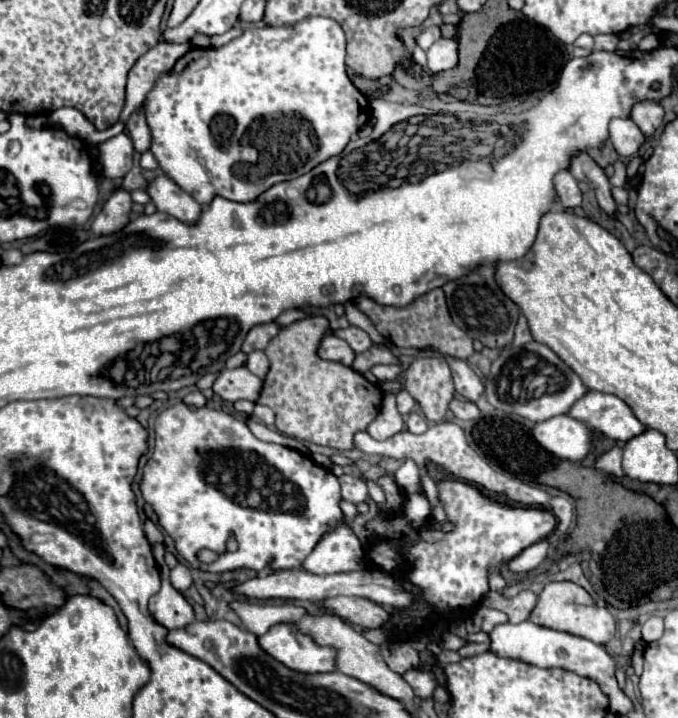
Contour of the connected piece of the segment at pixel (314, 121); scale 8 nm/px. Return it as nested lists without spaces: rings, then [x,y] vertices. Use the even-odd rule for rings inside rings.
[[[309,17],[309,19],[301,19],[293,25],[281,25],[281,27],[265,25],[265,27],[247,29],[247,31],[243,31],[241,37],[229,41],[227,45],[223,45],[219,49],[193,47],[181,59],[177,59],[177,63],[173,65],[171,71],[163,73],[155,81],[153,89],[147,93],[147,97],[143,101],[143,109],[145,109],[147,125],[151,131],[151,149],[149,151],[155,155],[155,159],[157,159],[159,167],[165,171],[165,175],[171,177],[181,189],[185,189],[201,205],[207,205],[215,195],[221,195],[231,201],[253,201],[253,197],[257,197],[259,193],[269,189],[269,185],[273,185],[277,181],[295,179],[295,177],[307,173],[309,169],[313,169],[313,165],[319,165],[321,161],[341,153],[341,149],[345,149],[345,145],[349,143],[351,133],[357,133],[361,129],[361,125],[367,123],[369,113],[371,113],[367,97],[351,83],[351,79],[347,77],[347,71],[345,71],[345,31],[337,21],[333,21],[329,17]]]

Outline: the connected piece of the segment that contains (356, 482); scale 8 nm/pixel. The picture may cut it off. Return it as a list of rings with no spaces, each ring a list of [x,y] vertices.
[[[341,475],[339,477],[339,483],[343,487],[341,495],[345,501],[351,501],[351,503],[363,503],[369,499],[369,493],[367,493],[367,483],[359,477],[353,477],[353,475]]]

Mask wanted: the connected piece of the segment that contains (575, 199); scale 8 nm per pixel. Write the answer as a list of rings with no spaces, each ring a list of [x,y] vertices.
[[[569,171],[557,173],[557,177],[555,177],[555,189],[557,189],[557,195],[561,199],[563,211],[569,211],[571,213],[575,207],[581,205],[583,193],[581,193],[575,177]]]

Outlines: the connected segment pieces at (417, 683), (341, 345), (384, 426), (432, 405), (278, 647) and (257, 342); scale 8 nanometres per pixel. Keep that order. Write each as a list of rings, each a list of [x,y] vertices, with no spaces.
[[[407,671],[403,675],[403,679],[413,687],[415,695],[419,697],[431,697],[433,689],[435,689],[435,677],[433,673],[423,673],[423,671]]]
[[[325,335],[323,341],[321,341],[319,357],[331,359],[331,361],[337,361],[337,363],[345,363],[345,365],[353,365],[355,351],[349,347],[347,341],[343,341],[335,335]]]
[[[387,393],[385,395],[383,409],[377,415],[377,421],[373,421],[373,425],[369,425],[369,429],[367,429],[367,433],[377,441],[389,439],[389,437],[397,435],[399,431],[403,431],[403,427],[405,427],[405,419],[397,409],[395,397],[397,397],[397,393]]]
[[[421,357],[415,359],[405,371],[407,393],[421,405],[427,421],[439,423],[449,411],[449,403],[455,397],[451,367],[445,357]]]
[[[293,623],[273,625],[259,637],[259,645],[273,659],[299,673],[331,673],[337,671],[337,649],[323,647],[313,637],[301,633]]]
[[[269,323],[269,325],[257,325],[249,331],[247,339],[245,339],[245,345],[243,345],[243,351],[245,353],[251,353],[255,349],[265,349],[267,343],[281,331],[281,325],[277,323]]]

